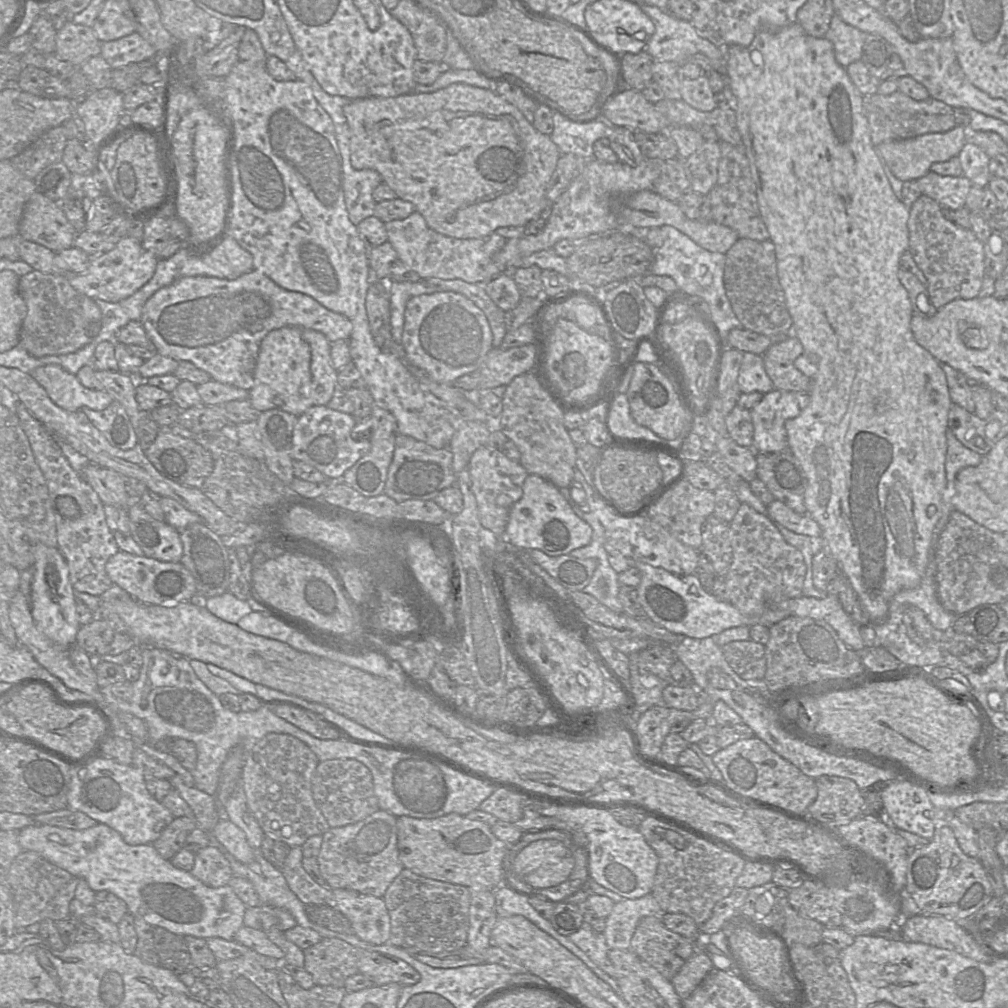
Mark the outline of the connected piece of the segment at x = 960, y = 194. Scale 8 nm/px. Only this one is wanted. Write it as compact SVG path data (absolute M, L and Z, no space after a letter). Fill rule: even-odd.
M929 171L916 180L922 194L935 200L943 209L957 210L965 206L973 183L962 176L942 176Z

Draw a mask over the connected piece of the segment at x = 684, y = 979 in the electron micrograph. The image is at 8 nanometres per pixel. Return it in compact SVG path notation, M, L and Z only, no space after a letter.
M706 952L694 953L671 979L679 997L688 998L712 969L713 963Z

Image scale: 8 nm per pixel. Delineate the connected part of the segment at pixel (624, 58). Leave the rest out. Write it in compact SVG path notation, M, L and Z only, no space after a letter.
M646 51L618 54L621 67L621 84L624 87L641 91L652 80L654 58Z

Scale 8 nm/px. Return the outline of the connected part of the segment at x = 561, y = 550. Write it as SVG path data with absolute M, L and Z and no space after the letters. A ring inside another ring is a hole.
M531 476L525 484L524 498L510 509L502 532L515 547L554 557L568 555L571 550L584 545L589 537L589 528L573 515L558 490L543 479Z

